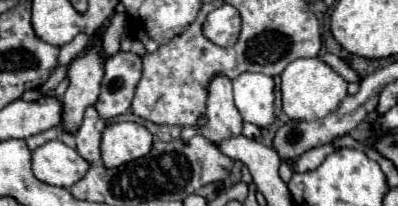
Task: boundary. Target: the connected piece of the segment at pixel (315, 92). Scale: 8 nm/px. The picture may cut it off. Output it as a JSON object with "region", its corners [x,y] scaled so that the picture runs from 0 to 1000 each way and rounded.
{"region":[[[744,286],[704,364],[709,383],[709,539],[729,587],[789,587],[819,568],[849,519],[849,490],[869,471],[874,403],[834,345],[809,286]]]}

